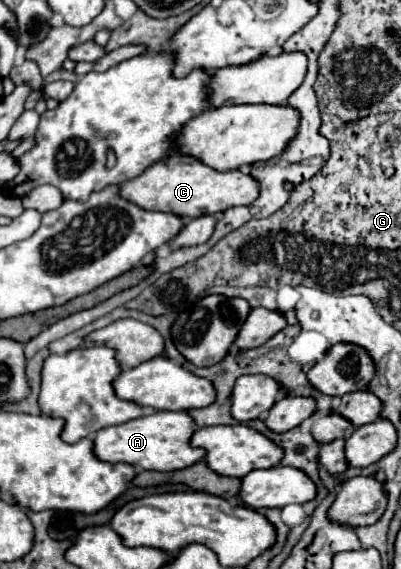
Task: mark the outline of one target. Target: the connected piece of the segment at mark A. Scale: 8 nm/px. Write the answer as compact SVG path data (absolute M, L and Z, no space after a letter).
M156 411L122 425L104 427L96 433L94 455L106 463L128 463L148 471L176 471L204 459L204 449L190 447L194 421L186 411Z

